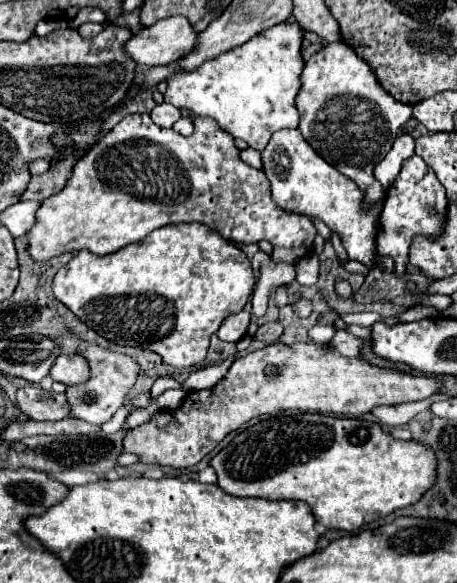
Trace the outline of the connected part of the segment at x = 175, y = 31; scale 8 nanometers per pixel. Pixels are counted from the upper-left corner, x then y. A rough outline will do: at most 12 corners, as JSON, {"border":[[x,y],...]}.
{"border":[[185,17],[143,27],[125,53],[137,65],[167,65],[195,47]]}

